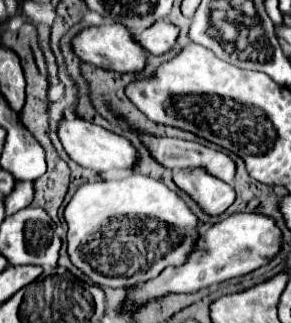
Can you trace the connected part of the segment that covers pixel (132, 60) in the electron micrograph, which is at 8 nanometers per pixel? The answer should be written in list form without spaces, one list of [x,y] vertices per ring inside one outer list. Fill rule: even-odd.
[[[99,25],[99,27],[87,27],[81,33],[77,33],[71,41],[73,53],[85,61],[91,63],[95,67],[103,67],[103,69],[111,69],[111,71],[119,71],[119,73],[137,73],[145,67],[145,51],[139,43],[135,43],[135,39],[131,37],[129,29],[125,29],[123,25]]]

